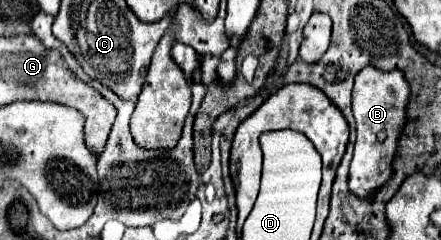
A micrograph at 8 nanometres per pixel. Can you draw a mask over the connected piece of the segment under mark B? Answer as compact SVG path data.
M364 67L354 79L352 91L352 113L356 119L356 145L354 157L350 163L348 187L358 197L370 197L380 185L390 179L392 159L396 153L396 141L406 123L406 101L408 101L408 83L400 71L382 73L378 69Z

